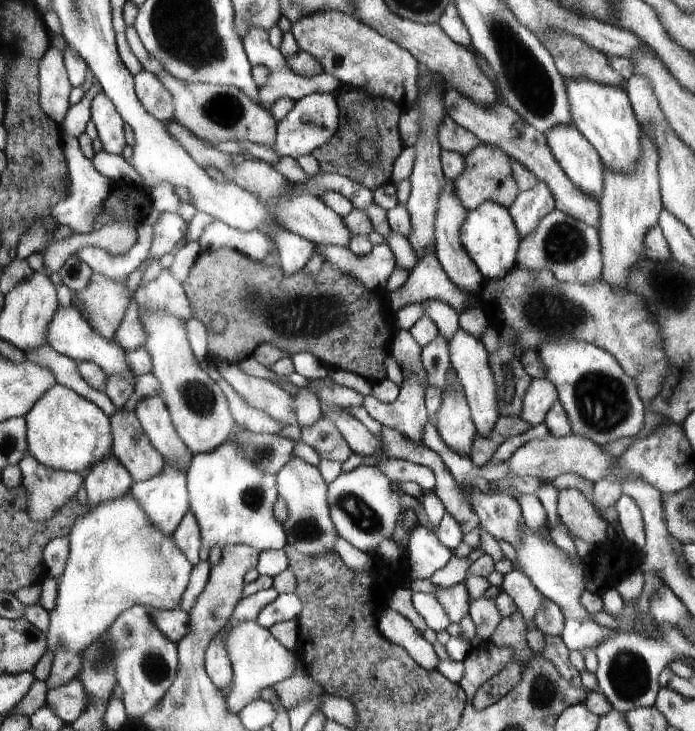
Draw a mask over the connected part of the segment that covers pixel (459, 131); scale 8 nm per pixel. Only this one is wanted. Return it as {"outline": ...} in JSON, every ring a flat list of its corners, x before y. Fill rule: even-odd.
{"outline":[[446,113,438,123,437,135,439,145,442,149,460,153,464,157,468,153,471,153,476,145,481,143,475,134,456,124,456,122,448,116,448,113]]}

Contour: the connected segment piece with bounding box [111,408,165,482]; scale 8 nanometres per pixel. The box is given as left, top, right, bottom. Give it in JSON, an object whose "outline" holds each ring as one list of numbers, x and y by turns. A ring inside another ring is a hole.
{"outline":[[116,409,111,417,114,427,114,454,131,472,134,482,152,478,164,468,165,460,142,430,135,411]]}

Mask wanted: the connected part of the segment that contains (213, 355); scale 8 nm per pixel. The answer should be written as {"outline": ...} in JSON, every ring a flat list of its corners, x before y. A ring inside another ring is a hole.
{"outline":[[229,248,201,251,182,283,189,298,192,318,201,320,208,330,209,362,244,362,246,358,255,357,256,349,259,349,260,345,270,343,290,356,298,351,311,352,326,368,352,372,372,384,387,379,386,340,390,338,390,321,394,321,394,312,389,305,386,289,369,291,352,277,343,275,334,265,326,262,315,280,304,276,303,268,287,277,275,259,267,263,255,261],[220,300,226,306,224,316,227,318,227,327,222,333,214,334,210,331,209,323,213,316,222,312]]}

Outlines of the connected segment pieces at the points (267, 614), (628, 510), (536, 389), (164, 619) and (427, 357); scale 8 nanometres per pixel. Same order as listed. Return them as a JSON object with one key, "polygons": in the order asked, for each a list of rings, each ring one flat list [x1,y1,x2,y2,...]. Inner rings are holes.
{"polygons":[[[282,593,276,597,274,602,265,606,257,616,256,622,269,629,279,622,297,620,301,613,302,603,298,595,294,593]],[[621,494,615,508,618,512,617,522,622,527,624,536,634,548,642,550,645,545,645,524,640,507,633,498]],[[533,379,523,396,519,417,531,427,546,420,547,412,559,398,558,388,548,379]],[[180,607,174,609,150,609,151,621,172,642,178,644,187,636,190,628,190,614]],[[439,334,428,346,421,348,420,360,427,374,428,385,444,390,446,374,451,367,446,338]]]}

